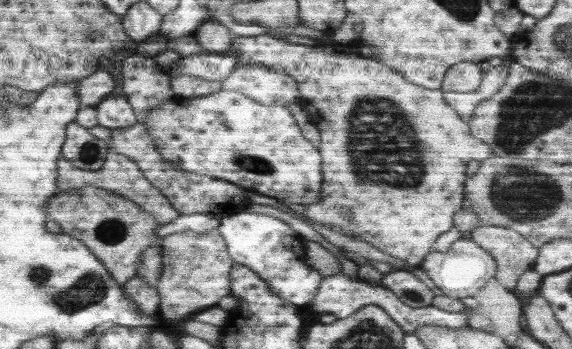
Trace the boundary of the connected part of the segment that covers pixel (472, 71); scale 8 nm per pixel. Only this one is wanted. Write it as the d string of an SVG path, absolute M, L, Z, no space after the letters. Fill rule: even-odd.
M460 62L452 65L444 75L441 90L443 92L468 92L479 88L483 79L479 64Z

